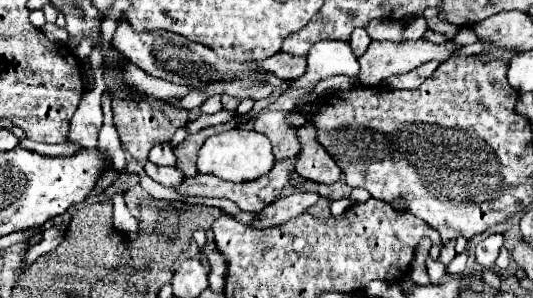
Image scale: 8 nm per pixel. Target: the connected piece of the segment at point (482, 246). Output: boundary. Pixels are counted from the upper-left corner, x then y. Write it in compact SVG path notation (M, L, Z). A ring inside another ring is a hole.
M491 234L483 238L477 248L475 248L475 258L483 268L491 268L499 256L499 250L503 246L503 236L501 234Z

